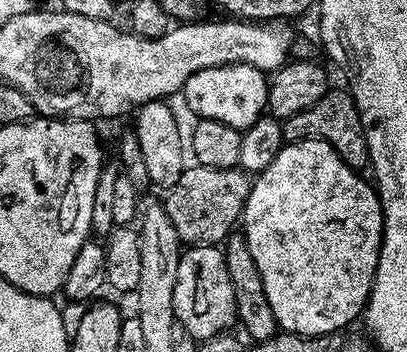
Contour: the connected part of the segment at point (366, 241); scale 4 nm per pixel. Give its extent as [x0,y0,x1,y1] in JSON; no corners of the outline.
[242,140,384,336]

